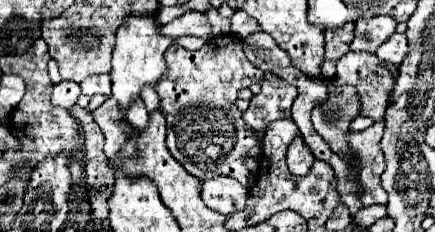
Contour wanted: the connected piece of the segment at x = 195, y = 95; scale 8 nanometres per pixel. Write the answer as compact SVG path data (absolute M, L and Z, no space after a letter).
M233 35L213 37L211 43L203 45L199 51L187 51L181 45L173 43L165 53L165 61L167 61L167 73L163 75L155 91L161 99L161 113L167 119L167 147L171 155L197 179L229 175L237 179L243 187L247 187L249 169L245 167L245 157L247 155L261 157L261 143L251 133L251 129L247 129L241 111L235 107L235 99L239 89L249 87L253 81L261 81L263 71L255 69L255 65L247 61L241 41Z

